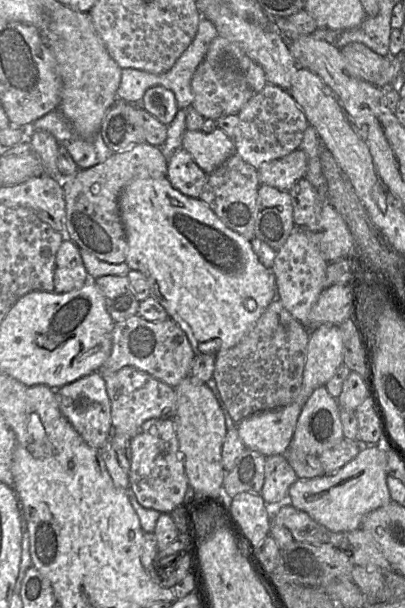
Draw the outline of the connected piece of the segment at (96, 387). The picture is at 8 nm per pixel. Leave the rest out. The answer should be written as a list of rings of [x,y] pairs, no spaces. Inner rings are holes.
[[[92,372],[58,389],[59,407],[65,418],[91,447],[99,449],[112,431],[111,401],[106,382],[99,372]]]

